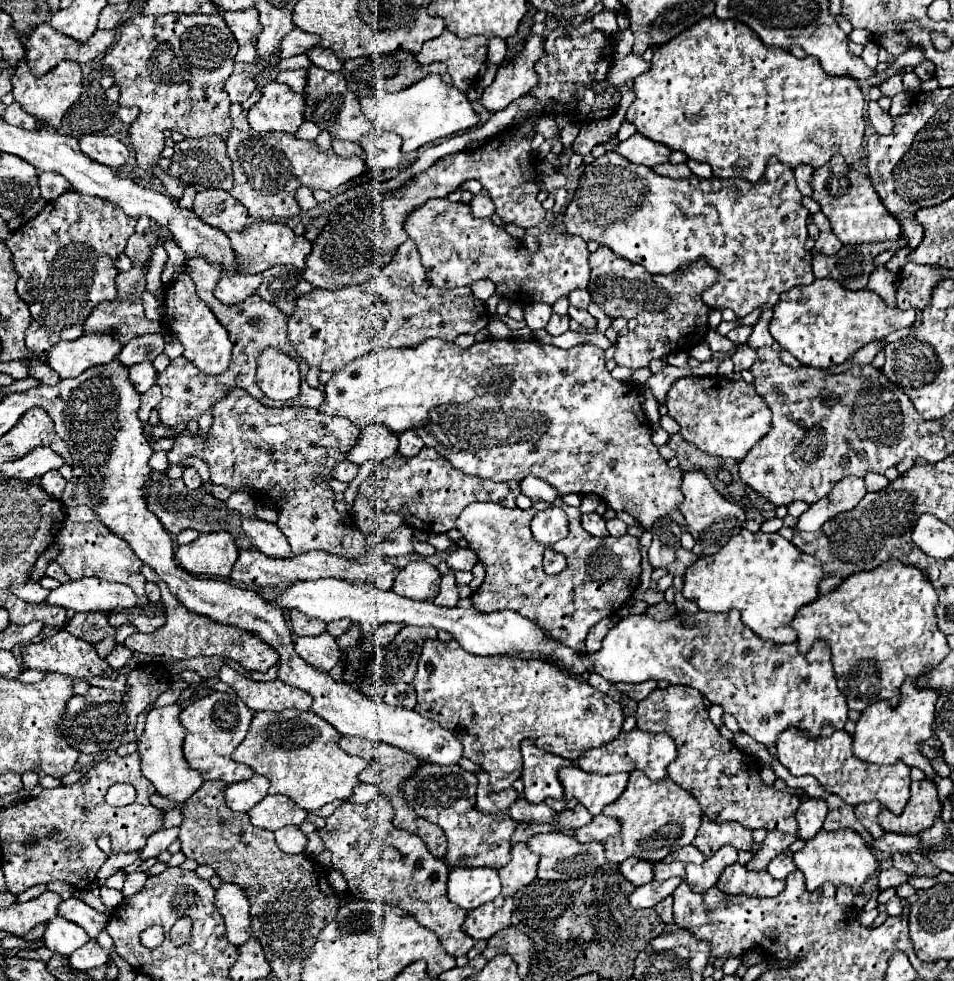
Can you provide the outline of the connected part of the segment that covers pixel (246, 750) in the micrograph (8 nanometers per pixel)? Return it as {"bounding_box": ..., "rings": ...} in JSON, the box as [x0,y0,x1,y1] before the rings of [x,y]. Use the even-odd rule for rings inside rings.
{"bounding_box":[234,710,366,812],"rings":[[[310,710],[256,712],[246,738],[234,750],[234,760],[266,776],[270,780],[268,794],[284,794],[300,808],[312,812],[328,802],[348,800],[354,786],[358,786],[358,774],[366,768],[362,758],[338,748],[338,738],[340,732]]]}

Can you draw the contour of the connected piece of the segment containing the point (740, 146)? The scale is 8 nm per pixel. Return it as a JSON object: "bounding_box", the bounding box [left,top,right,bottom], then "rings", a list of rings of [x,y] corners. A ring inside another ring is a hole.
{"bounding_box":[626,16,866,182],"rings":[[[710,16],[706,20],[698,20],[698,24],[694,24],[694,28],[680,32],[678,36],[674,36],[674,40],[670,40],[666,44],[654,46],[652,52],[654,52],[654,58],[652,58],[650,70],[642,72],[634,80],[636,100],[628,108],[626,120],[632,122],[642,136],[646,136],[654,142],[662,142],[670,150],[680,150],[692,160],[708,162],[712,166],[714,176],[718,176],[718,178],[746,178],[750,182],[758,182],[762,178],[766,166],[768,166],[770,156],[776,156],[786,166],[810,164],[812,168],[826,164],[826,160],[830,160],[832,154],[836,154],[836,152],[840,152],[848,164],[856,164],[862,160],[862,156],[864,156],[864,144],[862,142],[864,142],[864,128],[866,128],[866,122],[864,122],[866,100],[864,100],[864,94],[858,86],[858,80],[854,80],[852,76],[826,74],[814,56],[806,56],[800,60],[800,58],[792,56],[788,50],[764,46],[760,42],[760,38],[750,28],[746,28],[746,24],[742,24],[738,20],[718,20],[716,16]]]}

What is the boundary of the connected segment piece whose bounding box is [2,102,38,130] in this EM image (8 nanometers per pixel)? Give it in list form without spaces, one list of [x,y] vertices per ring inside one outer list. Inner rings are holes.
[[[12,102],[12,104],[6,108],[6,112],[4,112],[2,118],[4,118],[8,124],[20,126],[20,128],[26,128],[26,130],[34,130],[34,128],[36,128],[36,122],[38,122],[34,116],[26,114],[18,102]]]

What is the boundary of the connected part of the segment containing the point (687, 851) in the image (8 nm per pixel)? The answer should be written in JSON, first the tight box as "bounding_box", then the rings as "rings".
{"bounding_box":[666,844,706,864],"rings":[[[688,844],[684,848],[678,848],[678,852],[672,852],[670,856],[666,856],[666,862],[674,862],[674,860],[680,860],[684,864],[688,864],[688,862],[702,864],[706,860],[706,856],[698,848],[694,848],[692,844]]]}

